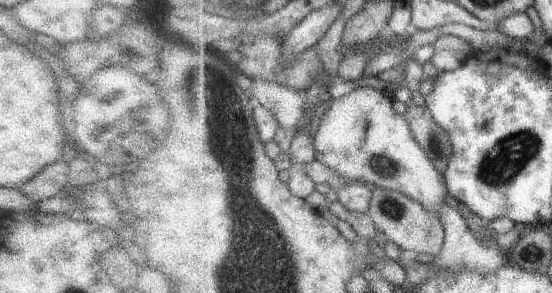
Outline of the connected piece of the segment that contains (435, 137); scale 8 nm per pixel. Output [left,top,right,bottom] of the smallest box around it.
[403,101,453,179]

